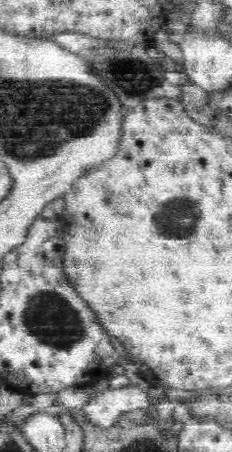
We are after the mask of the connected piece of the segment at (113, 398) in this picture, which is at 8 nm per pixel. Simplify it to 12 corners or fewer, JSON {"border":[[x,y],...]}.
{"border":[[129,383],[93,396],[83,408],[90,422],[112,426],[149,397]]}

